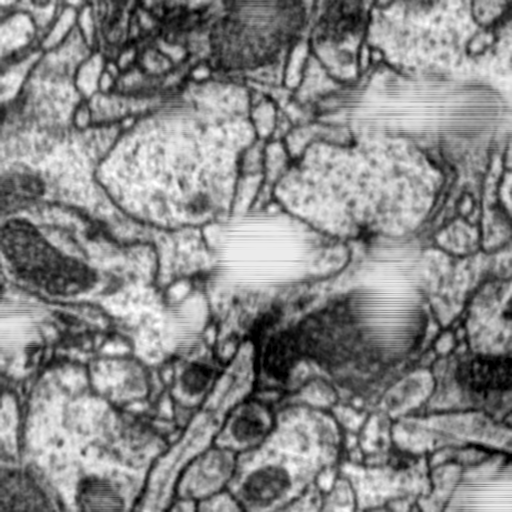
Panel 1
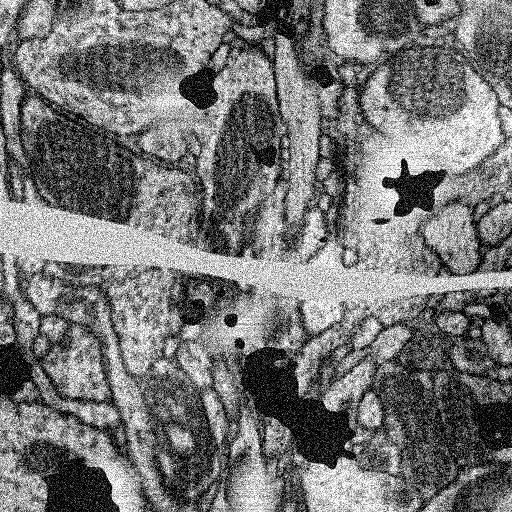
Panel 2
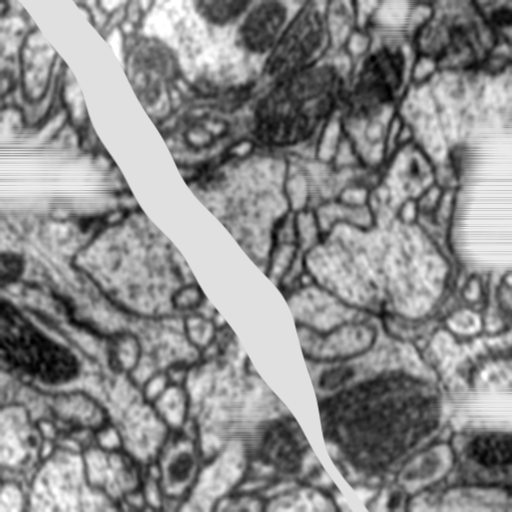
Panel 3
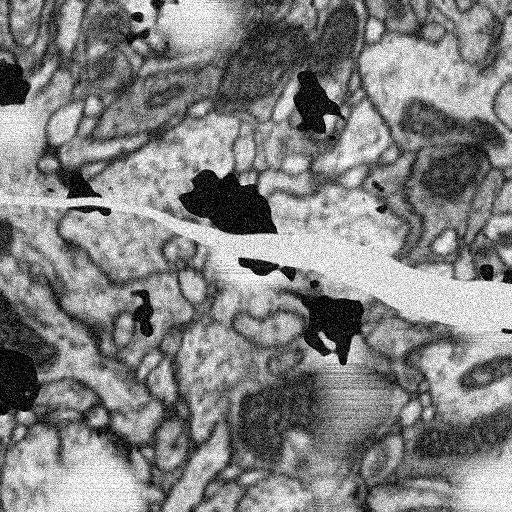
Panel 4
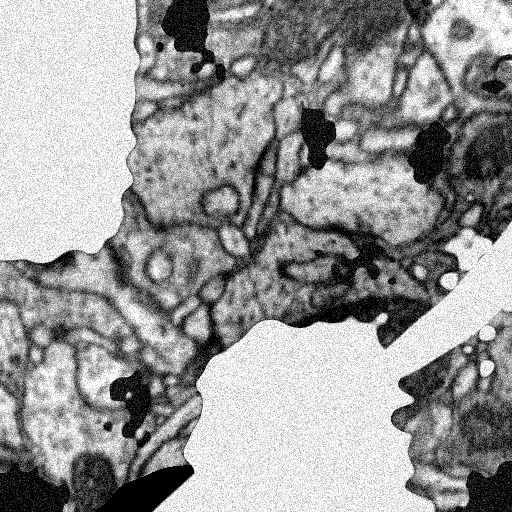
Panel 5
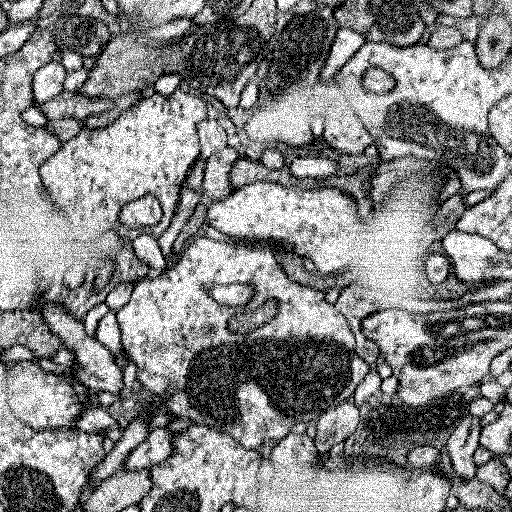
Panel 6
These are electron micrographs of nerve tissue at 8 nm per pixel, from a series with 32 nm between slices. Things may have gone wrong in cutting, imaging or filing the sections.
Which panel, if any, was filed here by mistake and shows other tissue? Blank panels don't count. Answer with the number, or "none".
2

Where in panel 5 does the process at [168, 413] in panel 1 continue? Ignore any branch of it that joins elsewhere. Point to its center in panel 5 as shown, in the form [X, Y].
[156, 388]

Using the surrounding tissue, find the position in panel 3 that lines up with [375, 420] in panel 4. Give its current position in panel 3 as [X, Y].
[422, 430]

